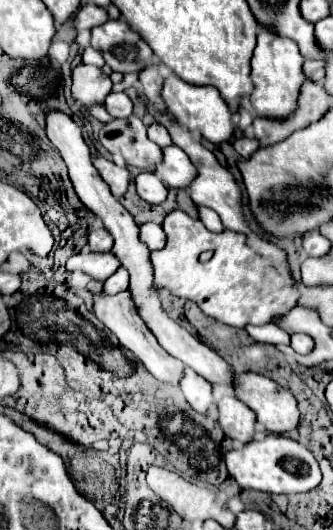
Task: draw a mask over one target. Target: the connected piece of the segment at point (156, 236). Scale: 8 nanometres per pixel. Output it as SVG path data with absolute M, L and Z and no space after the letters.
M146 222L140 226L140 240L150 248L150 250L160 250L166 242L166 234L160 224Z

